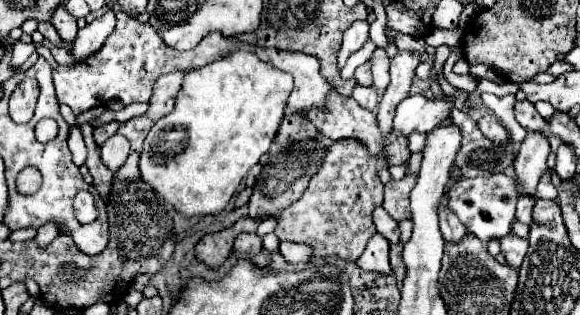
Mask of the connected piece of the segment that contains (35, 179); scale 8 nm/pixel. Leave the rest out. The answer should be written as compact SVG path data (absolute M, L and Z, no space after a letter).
M29 166L22 170L16 178L16 188L24 195L36 193L42 184L42 176L39 170Z

